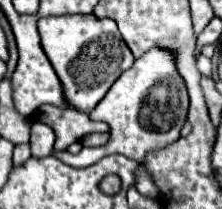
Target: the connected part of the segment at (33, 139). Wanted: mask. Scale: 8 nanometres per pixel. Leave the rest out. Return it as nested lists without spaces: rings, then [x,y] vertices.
[[[34,122],[32,136],[30,136],[30,149],[33,157],[43,158],[52,154],[55,142],[54,131],[46,124]]]

